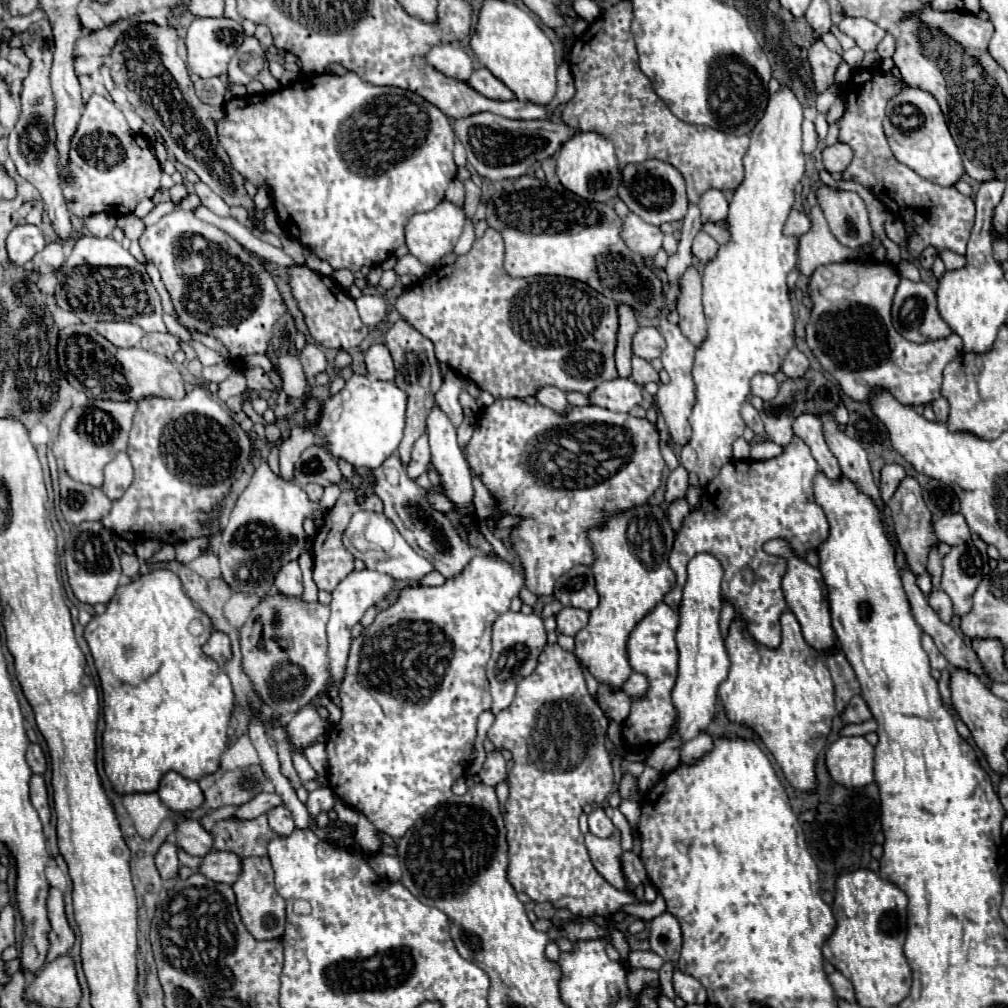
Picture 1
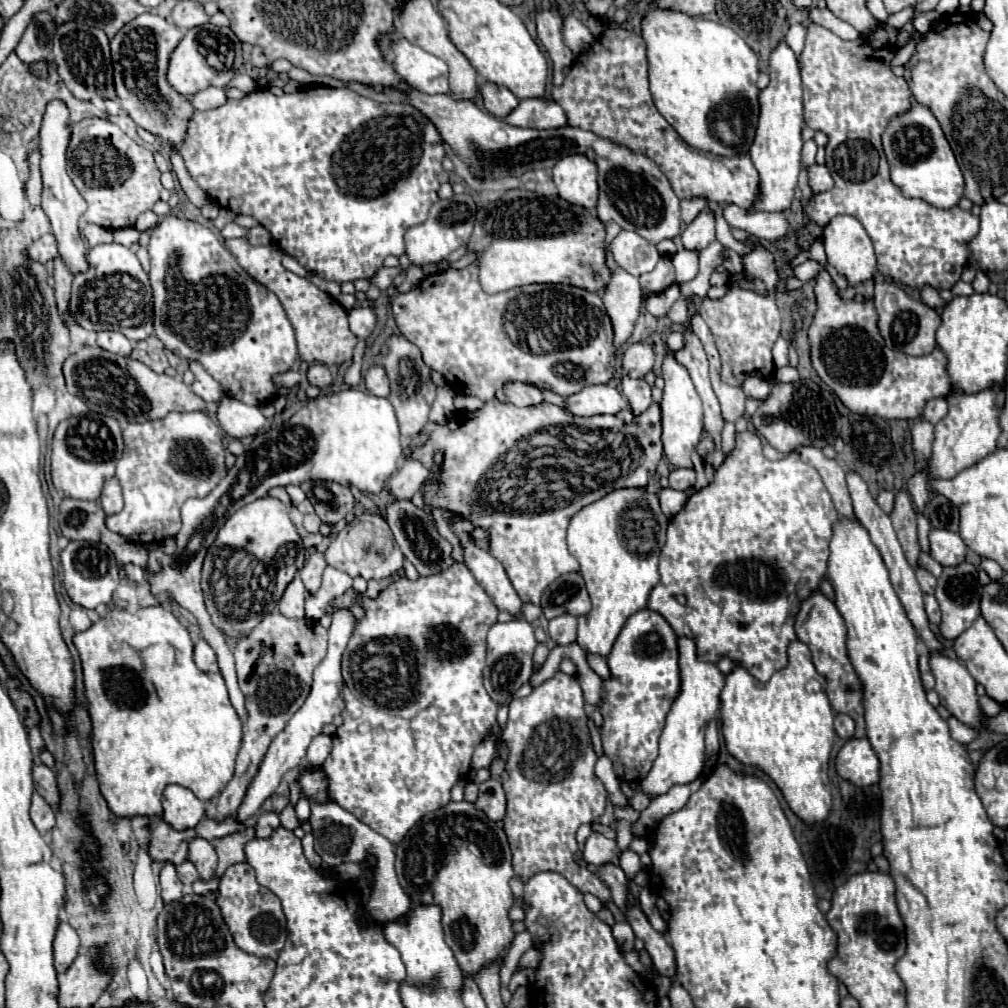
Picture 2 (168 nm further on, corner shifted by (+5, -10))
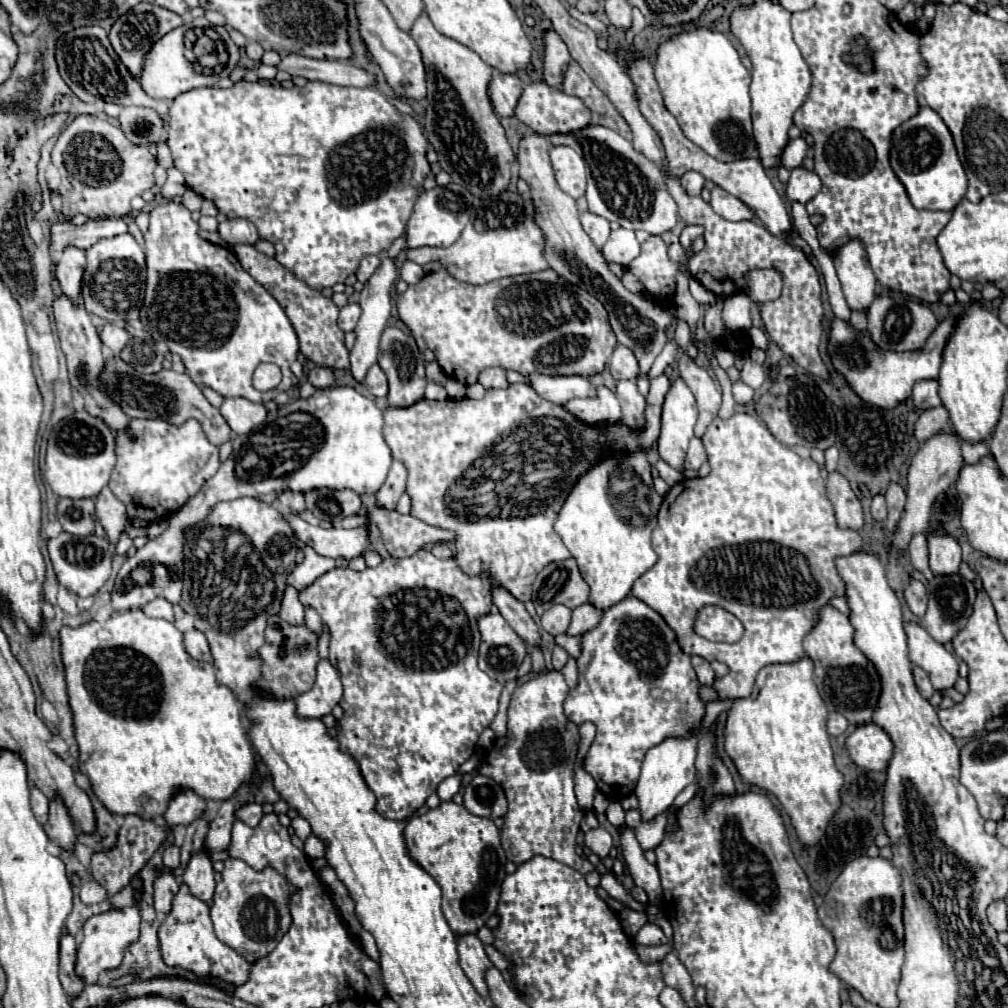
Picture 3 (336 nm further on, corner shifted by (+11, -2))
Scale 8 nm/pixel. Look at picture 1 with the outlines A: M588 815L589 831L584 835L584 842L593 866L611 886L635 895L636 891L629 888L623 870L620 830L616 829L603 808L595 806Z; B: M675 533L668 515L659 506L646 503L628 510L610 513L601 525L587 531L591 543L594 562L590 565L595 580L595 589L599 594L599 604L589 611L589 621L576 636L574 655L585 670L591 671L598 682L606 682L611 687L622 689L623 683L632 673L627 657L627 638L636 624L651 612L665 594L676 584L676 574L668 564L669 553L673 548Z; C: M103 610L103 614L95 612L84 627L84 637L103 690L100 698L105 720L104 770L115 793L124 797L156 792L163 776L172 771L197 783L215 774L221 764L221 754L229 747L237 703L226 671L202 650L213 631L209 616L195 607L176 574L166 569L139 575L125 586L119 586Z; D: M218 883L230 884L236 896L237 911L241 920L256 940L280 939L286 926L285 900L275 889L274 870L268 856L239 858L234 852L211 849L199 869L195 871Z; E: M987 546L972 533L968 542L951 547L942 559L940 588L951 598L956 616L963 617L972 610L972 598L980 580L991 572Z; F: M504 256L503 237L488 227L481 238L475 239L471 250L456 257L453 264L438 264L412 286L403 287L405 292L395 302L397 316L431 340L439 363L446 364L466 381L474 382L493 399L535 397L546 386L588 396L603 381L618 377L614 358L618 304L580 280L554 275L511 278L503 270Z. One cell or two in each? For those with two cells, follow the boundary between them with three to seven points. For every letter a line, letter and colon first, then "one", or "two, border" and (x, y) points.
A: two, border (616, 829), (606, 837), (599, 837), (590, 831), (588, 832)
B: one
C: one
D: two, border (242, 859), (240, 862), (240, 872), (233, 884)
E: one
F: one

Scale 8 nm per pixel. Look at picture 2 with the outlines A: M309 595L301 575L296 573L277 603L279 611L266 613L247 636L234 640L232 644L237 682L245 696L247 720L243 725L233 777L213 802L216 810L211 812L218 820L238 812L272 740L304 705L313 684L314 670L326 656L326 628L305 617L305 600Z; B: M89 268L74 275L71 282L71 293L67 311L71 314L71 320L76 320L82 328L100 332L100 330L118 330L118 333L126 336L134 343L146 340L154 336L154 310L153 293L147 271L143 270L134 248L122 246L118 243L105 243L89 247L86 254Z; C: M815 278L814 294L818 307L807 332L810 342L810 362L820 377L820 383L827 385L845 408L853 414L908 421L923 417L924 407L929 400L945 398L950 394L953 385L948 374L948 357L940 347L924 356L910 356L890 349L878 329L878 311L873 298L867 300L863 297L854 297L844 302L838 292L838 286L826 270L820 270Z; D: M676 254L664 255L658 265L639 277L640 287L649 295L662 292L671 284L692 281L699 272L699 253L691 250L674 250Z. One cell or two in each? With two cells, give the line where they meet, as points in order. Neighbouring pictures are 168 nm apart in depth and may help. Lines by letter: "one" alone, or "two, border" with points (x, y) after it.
A: two, border (279, 610), (288, 617), (305, 617)
B: one
C: one
D: two, border (670, 255), (673, 269), (676, 282)

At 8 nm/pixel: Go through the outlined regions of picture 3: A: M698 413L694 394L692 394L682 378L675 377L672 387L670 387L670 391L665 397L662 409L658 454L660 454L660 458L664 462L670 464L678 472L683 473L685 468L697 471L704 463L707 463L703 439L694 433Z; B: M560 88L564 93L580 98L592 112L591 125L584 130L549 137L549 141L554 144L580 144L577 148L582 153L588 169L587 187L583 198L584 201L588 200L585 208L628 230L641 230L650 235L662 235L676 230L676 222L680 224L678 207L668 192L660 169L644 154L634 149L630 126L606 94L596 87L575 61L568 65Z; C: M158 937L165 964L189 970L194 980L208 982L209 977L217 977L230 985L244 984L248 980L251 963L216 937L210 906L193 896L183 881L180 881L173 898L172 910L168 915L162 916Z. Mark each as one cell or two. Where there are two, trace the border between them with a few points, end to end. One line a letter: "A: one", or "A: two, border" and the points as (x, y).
A: two, border (695, 435), (688, 443), (684, 458), (685, 467)
B: two, border (591, 125), (599, 124), (610, 127), (630, 141)
C: one

